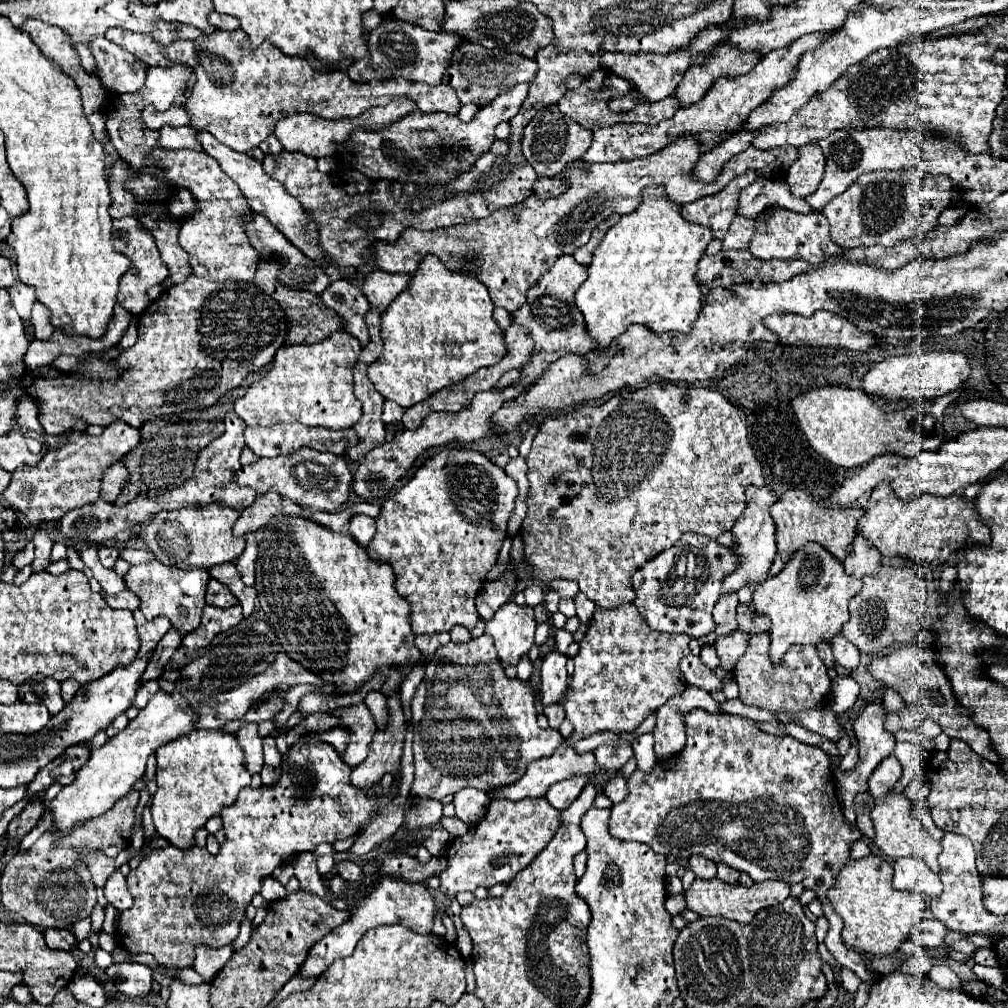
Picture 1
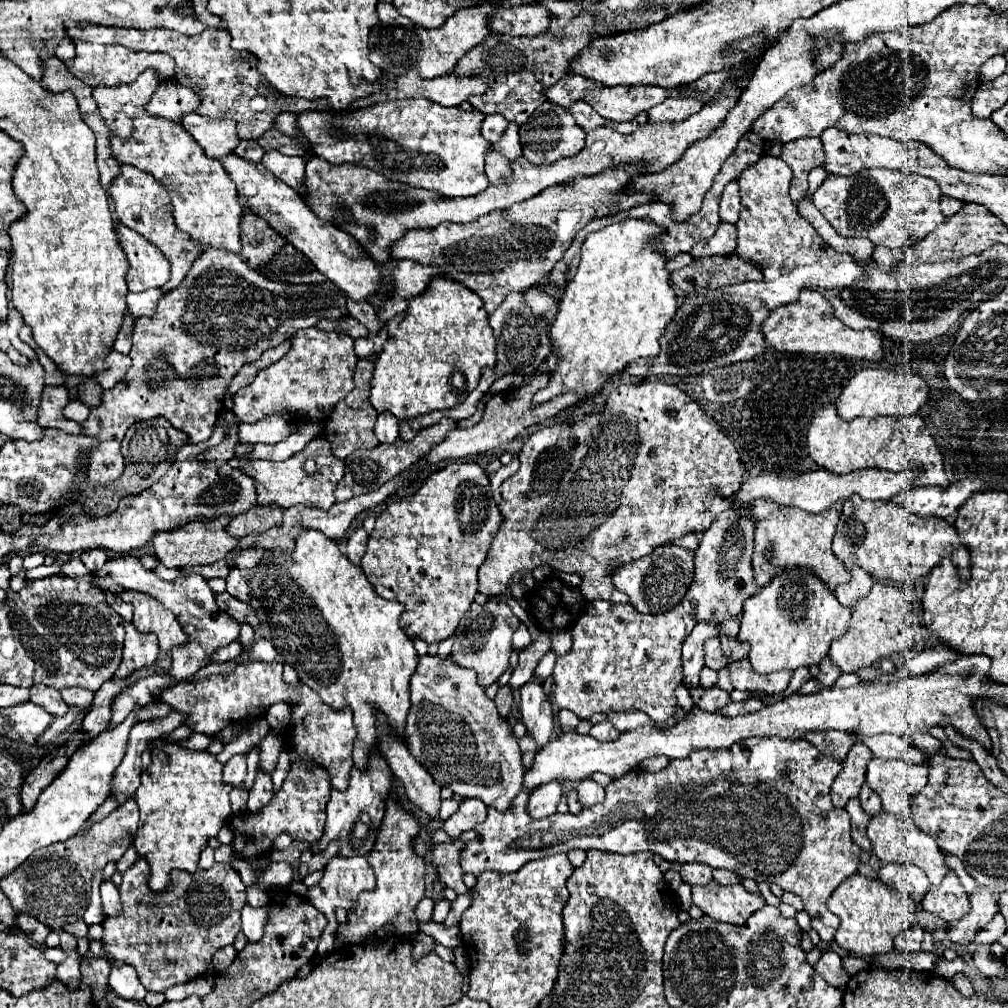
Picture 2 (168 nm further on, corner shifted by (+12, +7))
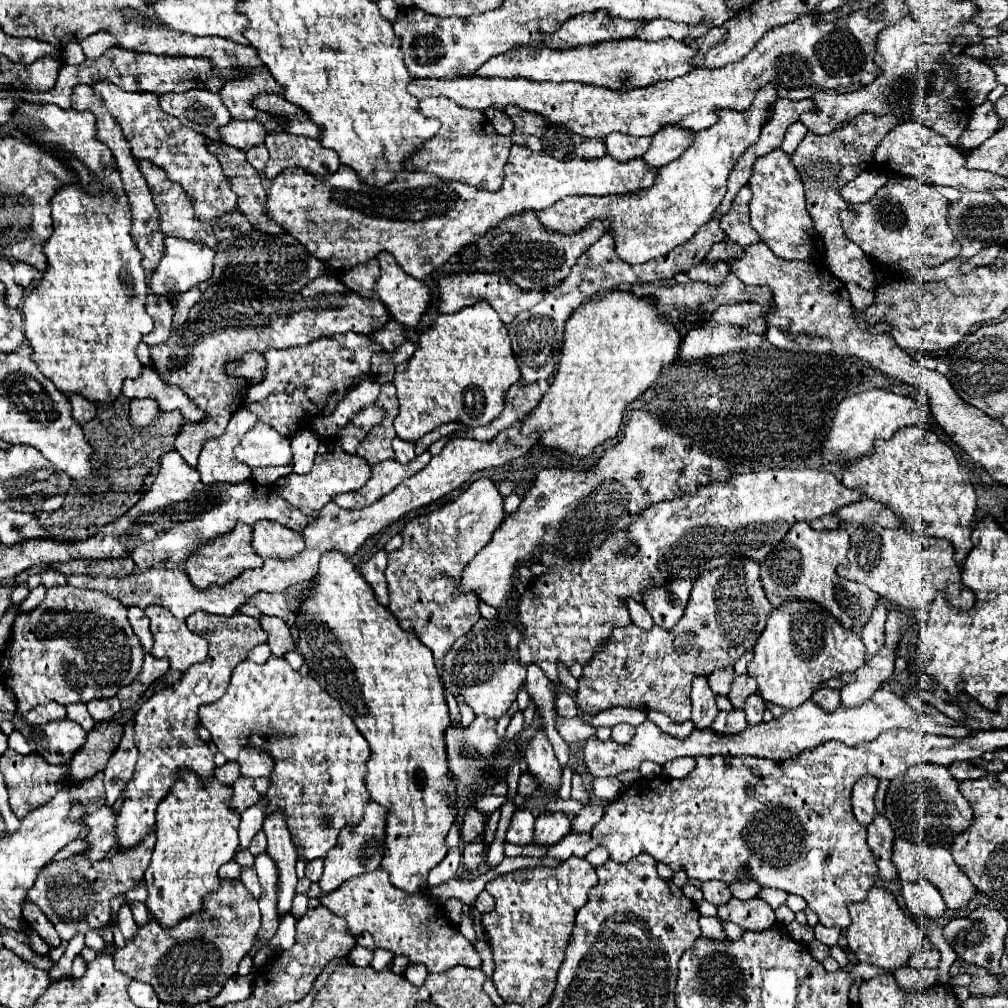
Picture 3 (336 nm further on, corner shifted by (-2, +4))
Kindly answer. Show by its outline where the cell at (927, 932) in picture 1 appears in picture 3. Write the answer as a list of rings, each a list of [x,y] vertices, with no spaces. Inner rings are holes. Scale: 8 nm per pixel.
[[[930,947],[930,949],[920,949],[916,951],[912,957],[910,957],[910,965],[916,967],[916,969],[930,969],[930,967],[936,967],[940,961],[940,951]]]

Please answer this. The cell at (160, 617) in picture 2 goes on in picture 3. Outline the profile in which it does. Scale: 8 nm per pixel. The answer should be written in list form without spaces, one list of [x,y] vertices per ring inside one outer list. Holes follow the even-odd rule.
[[[150,605],[144,613],[150,619],[150,631],[154,635],[152,653],[156,657],[168,657],[170,665],[180,671],[208,657],[208,641],[192,633],[184,621],[172,615],[172,611],[160,605]]]

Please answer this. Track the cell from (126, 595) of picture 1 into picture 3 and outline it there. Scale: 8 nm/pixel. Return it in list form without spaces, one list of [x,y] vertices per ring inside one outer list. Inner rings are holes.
[[[128,607],[128,621],[134,629],[134,633],[140,637],[144,651],[152,651],[152,633],[150,633],[150,621],[144,615],[142,609],[136,607]]]

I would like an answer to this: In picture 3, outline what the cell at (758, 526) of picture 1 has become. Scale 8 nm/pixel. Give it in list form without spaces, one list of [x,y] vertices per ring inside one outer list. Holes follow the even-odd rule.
[[[732,557],[726,565],[704,571],[694,581],[694,587],[686,613],[672,631],[658,625],[644,631],[632,623],[612,629],[610,639],[600,645],[578,679],[576,705],[584,715],[596,715],[620,705],[662,711],[678,723],[688,721],[692,713],[692,677],[700,673],[710,675],[716,667],[734,665],[736,659],[754,647],[758,625],[762,631],[772,611],[760,583],[760,563],[748,557]]]

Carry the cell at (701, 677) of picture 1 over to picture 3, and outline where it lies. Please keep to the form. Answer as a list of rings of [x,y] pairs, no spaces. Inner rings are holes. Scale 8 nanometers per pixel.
[[[752,695],[752,697],[748,697],[746,699],[746,703],[744,703],[744,713],[746,713],[746,719],[748,719],[748,723],[750,725],[754,725],[754,723],[760,723],[762,721],[762,713],[764,713],[764,701],[762,701],[762,697],[760,695]]]

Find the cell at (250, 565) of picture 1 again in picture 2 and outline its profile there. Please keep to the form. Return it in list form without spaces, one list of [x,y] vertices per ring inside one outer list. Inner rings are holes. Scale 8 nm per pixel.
[[[232,568],[228,578],[226,578],[226,592],[230,592],[234,598],[242,600],[242,602],[248,602],[248,584],[246,580],[242,578],[242,572],[238,568]]]

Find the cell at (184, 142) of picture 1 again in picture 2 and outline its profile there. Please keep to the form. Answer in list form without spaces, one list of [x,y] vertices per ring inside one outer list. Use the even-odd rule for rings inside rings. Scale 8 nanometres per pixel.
[[[186,114],[182,126],[194,136],[194,140],[204,148],[210,158],[222,158],[232,154],[240,142],[236,132],[236,122],[204,118],[200,114]]]

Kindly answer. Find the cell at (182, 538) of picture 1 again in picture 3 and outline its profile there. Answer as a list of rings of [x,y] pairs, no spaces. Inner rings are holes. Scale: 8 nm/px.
[[[238,523],[230,533],[224,533],[212,541],[206,541],[202,545],[196,547],[196,551],[192,551],[186,561],[184,561],[184,569],[188,579],[192,581],[194,587],[204,589],[212,583],[216,585],[224,585],[228,581],[232,581],[232,577],[238,577],[244,569],[254,569],[262,565],[262,557],[252,549],[250,539],[252,539],[252,527]]]

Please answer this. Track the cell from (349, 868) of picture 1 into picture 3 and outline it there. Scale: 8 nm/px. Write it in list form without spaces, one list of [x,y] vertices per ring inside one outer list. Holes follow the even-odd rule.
[[[376,869],[360,877],[348,879],[338,889],[320,897],[320,903],[338,917],[346,919],[348,931],[354,937],[362,931],[368,931],[374,937],[376,947],[394,951],[396,955],[404,953],[410,957],[410,963],[424,963],[428,971],[446,971],[454,965],[480,967],[482,963],[478,953],[474,951],[474,945],[450,923],[440,903],[428,903],[428,899],[422,893],[416,893],[412,897],[396,889],[390,883],[388,873],[384,869]]]

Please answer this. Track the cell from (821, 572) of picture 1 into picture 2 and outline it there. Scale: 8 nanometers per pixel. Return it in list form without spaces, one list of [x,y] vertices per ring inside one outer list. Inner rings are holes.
[[[796,568],[776,576],[774,582],[744,602],[738,638],[750,644],[748,660],[754,672],[772,674],[784,668],[794,672],[802,666],[820,664],[828,656],[830,642],[840,638],[846,626],[850,626],[850,610],[838,602],[820,578]]]

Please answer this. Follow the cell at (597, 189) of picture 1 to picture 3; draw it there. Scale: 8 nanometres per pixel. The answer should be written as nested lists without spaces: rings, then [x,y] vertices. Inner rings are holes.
[[[526,211],[520,215],[506,217],[500,221],[496,227],[488,229],[484,235],[476,239],[476,263],[470,263],[470,271],[478,273],[492,273],[506,277],[520,289],[548,289],[552,285],[558,285],[564,281],[570,273],[570,269],[576,265],[580,255],[596,243],[606,231],[608,231],[608,221],[604,219],[594,219],[586,225],[586,229],[580,229],[572,235],[568,233],[550,233],[544,229],[540,223],[536,211]]]

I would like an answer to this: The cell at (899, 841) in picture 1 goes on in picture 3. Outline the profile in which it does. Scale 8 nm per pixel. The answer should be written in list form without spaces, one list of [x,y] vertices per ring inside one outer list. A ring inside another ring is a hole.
[[[896,837],[894,839],[894,853],[892,853],[892,863],[896,865],[898,877],[902,881],[930,881],[934,887],[938,887],[938,891],[944,897],[944,903],[948,909],[962,909],[970,903],[970,899],[974,897],[976,889],[974,885],[968,881],[966,873],[956,865],[956,861],[952,861],[952,855],[948,853],[948,849],[944,845],[922,845],[922,843],[912,843],[906,839]]]

